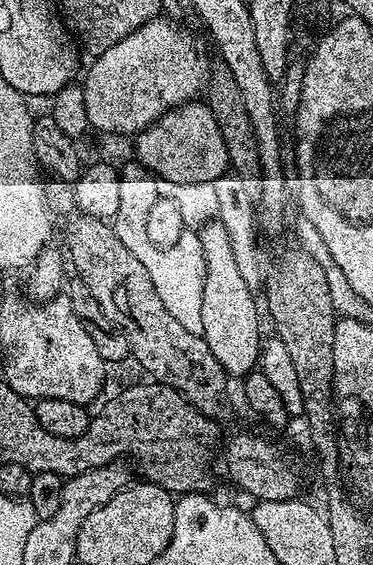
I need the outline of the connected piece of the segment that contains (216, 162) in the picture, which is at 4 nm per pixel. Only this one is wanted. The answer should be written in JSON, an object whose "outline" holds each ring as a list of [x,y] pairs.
{"outline":[[[190,101],[174,107],[157,122],[146,127],[136,136],[140,166],[154,171],[164,182],[217,183],[220,175],[230,170],[231,160],[221,136],[221,127],[215,121],[213,111],[205,101]]]}

